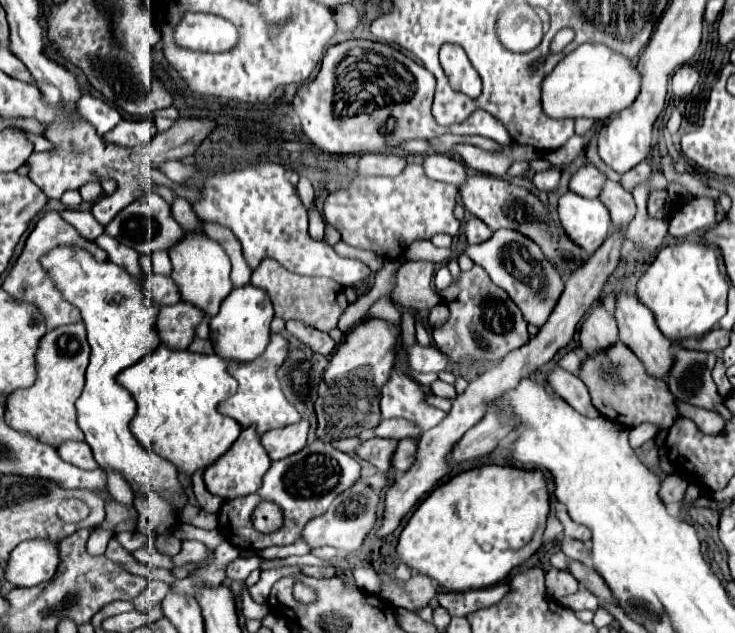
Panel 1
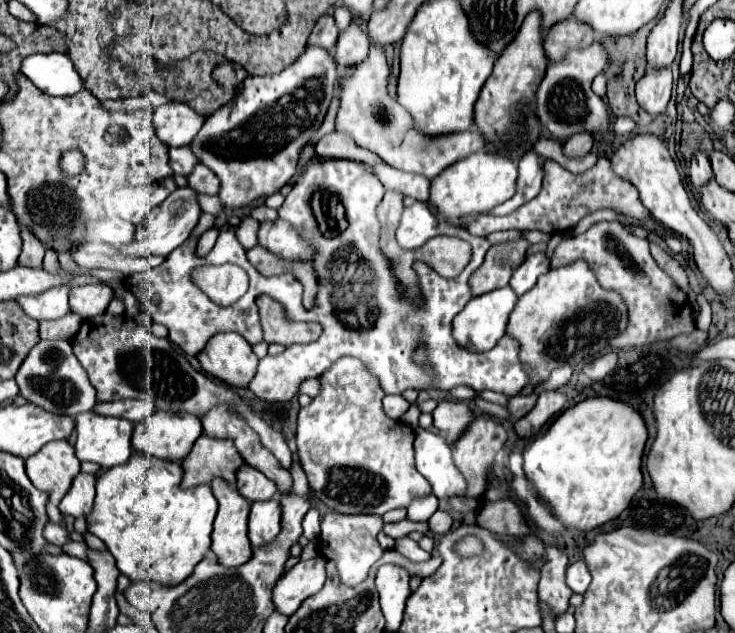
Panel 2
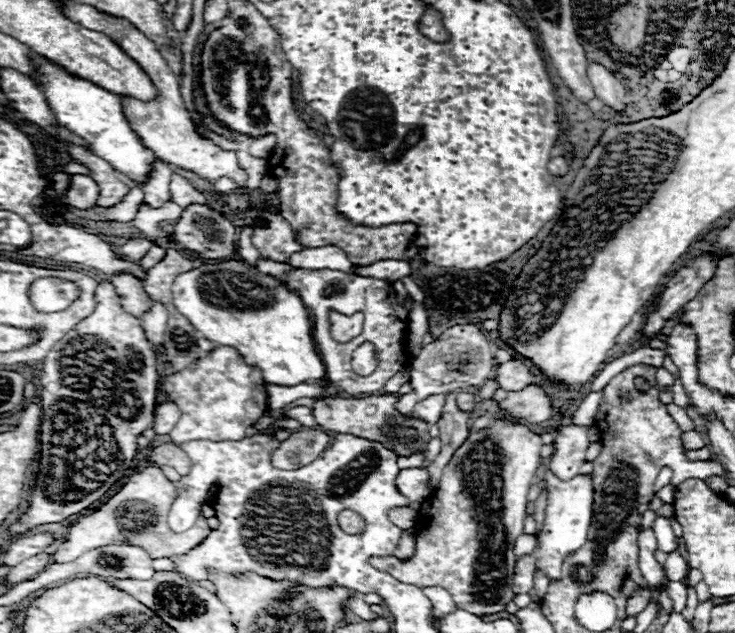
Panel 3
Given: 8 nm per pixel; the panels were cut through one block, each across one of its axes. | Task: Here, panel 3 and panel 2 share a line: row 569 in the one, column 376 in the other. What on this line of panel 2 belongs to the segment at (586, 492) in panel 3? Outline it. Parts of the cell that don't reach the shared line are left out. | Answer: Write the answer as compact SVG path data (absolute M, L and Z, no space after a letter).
M328 512L322 520L320 534L320 552L326 560L332 560L338 568L340 580L346 586L356 586L366 580L370 566L384 554L376 536L382 530L384 522L381 516L374 514L345 515L338 512Z

